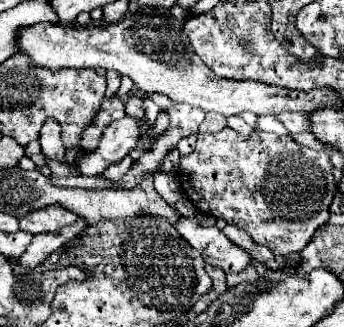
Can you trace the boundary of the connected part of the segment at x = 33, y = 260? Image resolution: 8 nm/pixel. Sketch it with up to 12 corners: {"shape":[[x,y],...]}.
{"shape":[[75,220],[59,232],[35,234],[19,258],[25,268],[37,268],[59,246],[87,230]]}

